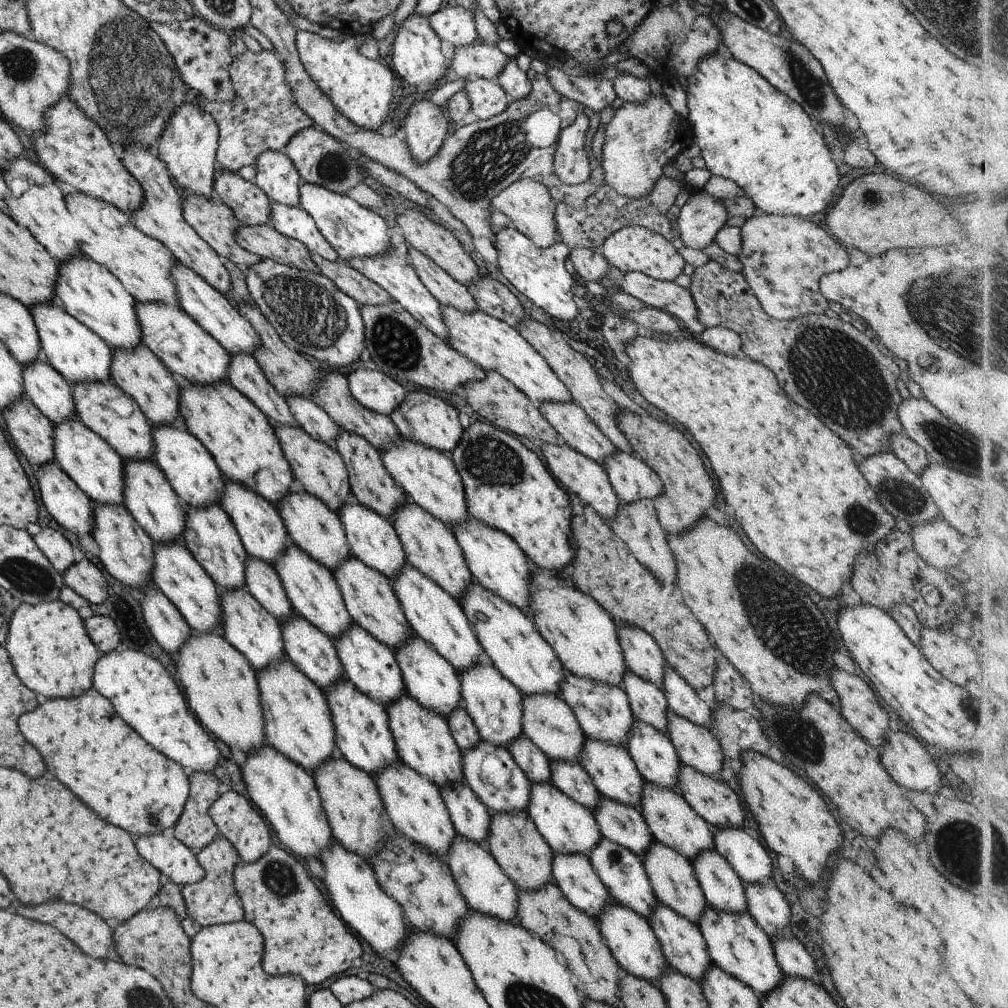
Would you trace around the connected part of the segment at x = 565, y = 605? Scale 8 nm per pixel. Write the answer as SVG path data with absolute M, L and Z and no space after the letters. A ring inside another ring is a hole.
M533 566L530 572L528 589L528 616L532 618L535 630L553 649L563 668L578 677L620 686L627 667L616 637L615 622L602 606L574 586L564 586L561 579L547 575L547 571L537 566Z

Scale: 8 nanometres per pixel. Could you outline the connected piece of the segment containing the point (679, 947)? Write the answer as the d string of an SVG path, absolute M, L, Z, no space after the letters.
M659 901L654 904L652 911L645 920L648 922L659 943L667 966L675 969L683 976L701 982L704 977L704 972L708 969L708 966L711 965L711 962L705 950L703 937L697 926L689 922L685 917L677 914L674 910L667 908L667 906L661 904Z

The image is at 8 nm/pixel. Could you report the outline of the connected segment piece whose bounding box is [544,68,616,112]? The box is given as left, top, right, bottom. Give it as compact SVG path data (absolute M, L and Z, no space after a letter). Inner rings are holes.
M553 68L544 75L549 79L556 93L575 100L579 107L588 106L595 112L600 112L605 106L612 104L616 97L611 81L599 75L572 77Z

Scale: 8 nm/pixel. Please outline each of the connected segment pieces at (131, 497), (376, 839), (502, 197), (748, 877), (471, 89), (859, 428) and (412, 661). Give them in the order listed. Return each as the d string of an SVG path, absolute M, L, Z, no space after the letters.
M123 458L122 477L122 504L145 534L155 543L175 540L180 542L187 509L186 502L172 489L154 461L151 459L125 461Z
M329 757L321 763L311 776L330 826L332 838L345 850L358 854L365 861L376 855L376 844L387 838L390 824L383 814L384 808L373 778L345 759L334 757Z
M522 178L512 182L507 188L498 192L491 200L490 206L510 220L510 225L524 234L535 246L544 249L559 241L554 230L554 208L556 203L549 196L548 189L530 178Z
M744 827L711 828L712 843L743 883L771 881L771 859Z
M471 76L465 78L462 88L470 102L470 111L479 120L494 117L508 105L504 90L491 79Z
M711 260L693 271L686 289L694 302L696 319L704 327L733 329L740 338L741 355L766 366L776 376L781 390L844 440L857 457L889 451L888 434L901 432L896 413L901 398L895 387L895 379L901 376L901 370L895 366L898 361L885 351L881 354L863 332L857 332L847 322L827 318L823 314L806 314L791 321L771 318L760 307L741 271L733 272Z
M413 634L393 650L393 654L401 673L405 693L414 698L419 705L440 714L443 718L461 705L458 673L422 638Z

